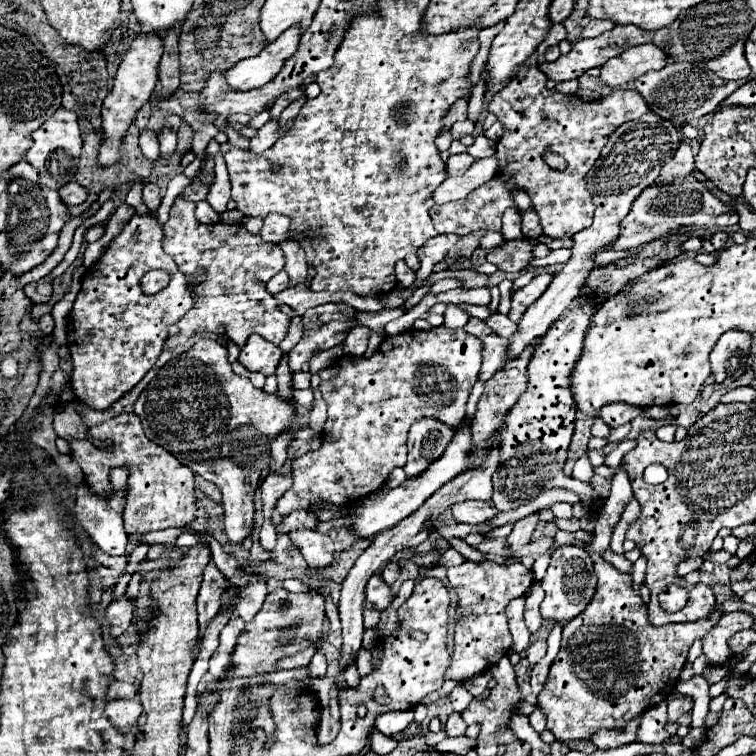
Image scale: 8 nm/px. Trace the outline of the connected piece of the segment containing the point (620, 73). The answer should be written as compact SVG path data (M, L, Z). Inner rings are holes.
M641 44L625 50L623 54L601 66L601 82L617 88L649 70L661 70L667 64L667 54L657 44Z

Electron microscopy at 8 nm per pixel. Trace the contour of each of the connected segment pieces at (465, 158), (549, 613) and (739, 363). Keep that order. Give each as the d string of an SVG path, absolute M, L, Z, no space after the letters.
M451 154L449 160L447 160L447 174L453 176L453 174L463 174L469 170L469 166L473 164L473 156L469 154Z
M563 546L553 552L547 574L541 580L541 588L545 590L545 600L541 604L541 616L545 622L567 624L575 616L579 616L587 604L593 600L597 588L597 576L593 574L591 556L579 546Z
M729 330L725 332L711 352L711 374L717 384L729 386L735 382L749 364L751 336L747 332Z

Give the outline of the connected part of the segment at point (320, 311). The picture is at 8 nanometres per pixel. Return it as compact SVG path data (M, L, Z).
M323 304L305 312L305 334L289 352L289 368L299 370L311 356L313 348L329 350L343 344L349 330L357 326L357 310L347 304Z

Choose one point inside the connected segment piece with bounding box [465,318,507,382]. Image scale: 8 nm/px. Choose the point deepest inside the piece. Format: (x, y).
(494, 346)

